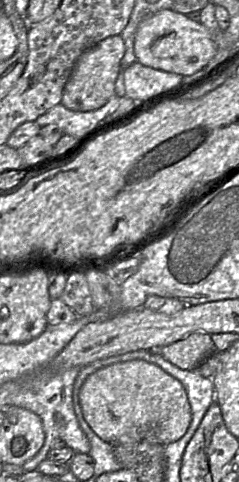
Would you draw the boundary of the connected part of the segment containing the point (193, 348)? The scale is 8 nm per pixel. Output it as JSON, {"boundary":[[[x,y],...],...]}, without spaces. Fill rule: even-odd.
{"boundary":[[[194,332],[183,339],[163,346],[160,354],[179,368],[191,370],[197,368],[215,351],[216,348],[210,334]]]}

